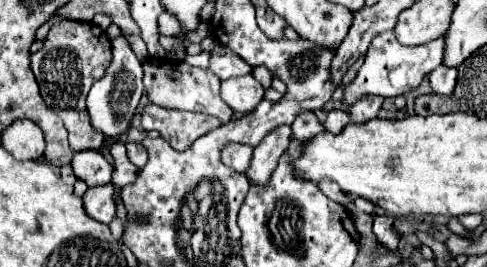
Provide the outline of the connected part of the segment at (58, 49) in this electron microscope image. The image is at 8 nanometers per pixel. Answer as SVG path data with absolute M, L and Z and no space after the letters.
M92 21L56 23L50 27L44 39L44 47L36 51L30 61L44 103L64 121L64 127L68 129L70 147L74 151L98 151L104 143L104 137L90 125L86 95L92 83L106 73L106 67L112 61L110 39L106 37L106 33Z

